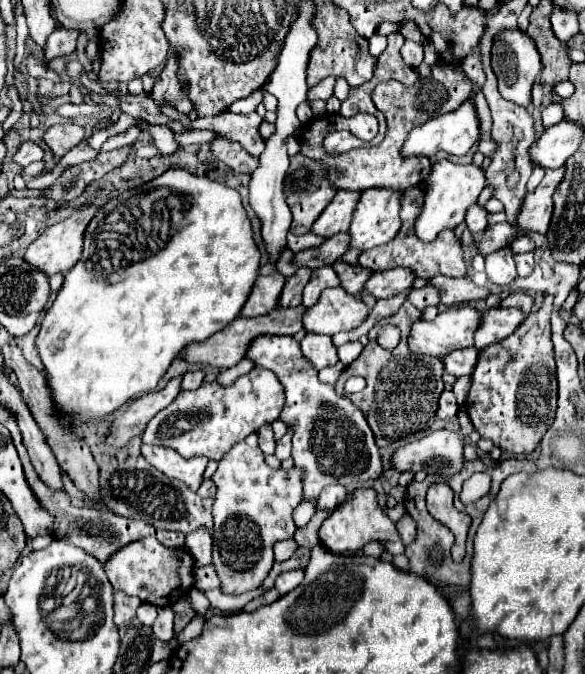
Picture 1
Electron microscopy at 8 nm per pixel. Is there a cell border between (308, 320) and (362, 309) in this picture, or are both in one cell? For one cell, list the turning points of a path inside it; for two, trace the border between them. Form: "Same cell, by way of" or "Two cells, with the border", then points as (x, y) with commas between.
Same cell, by way of (318, 320)

